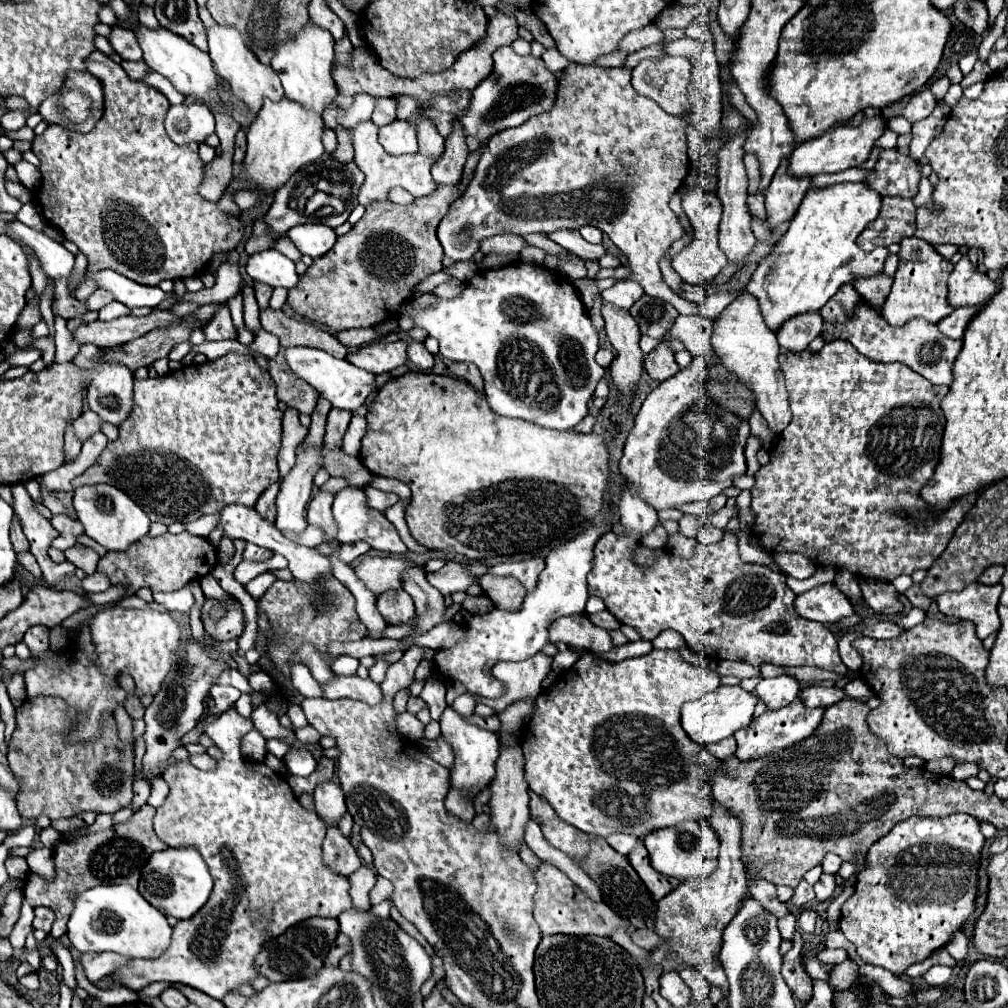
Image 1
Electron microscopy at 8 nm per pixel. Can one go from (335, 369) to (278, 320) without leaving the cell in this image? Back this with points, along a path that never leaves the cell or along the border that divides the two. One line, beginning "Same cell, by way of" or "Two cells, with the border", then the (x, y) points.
Two cells, with the border (284, 348), (308, 346), (324, 350), (335, 358), (346, 359)

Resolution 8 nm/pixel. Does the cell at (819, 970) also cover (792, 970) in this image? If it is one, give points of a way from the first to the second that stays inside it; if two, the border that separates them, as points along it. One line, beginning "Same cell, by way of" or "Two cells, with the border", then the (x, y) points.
Two cells, with the border (804, 954), (800, 957), (800, 961), (802, 962), (802, 965), (805, 967), (805, 970), (809, 973), (809, 976), (812, 978), (812, 980)

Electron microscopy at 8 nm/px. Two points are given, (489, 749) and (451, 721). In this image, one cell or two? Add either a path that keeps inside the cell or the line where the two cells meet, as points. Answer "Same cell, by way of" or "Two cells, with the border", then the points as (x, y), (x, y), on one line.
Same cell, by way of (474, 736)

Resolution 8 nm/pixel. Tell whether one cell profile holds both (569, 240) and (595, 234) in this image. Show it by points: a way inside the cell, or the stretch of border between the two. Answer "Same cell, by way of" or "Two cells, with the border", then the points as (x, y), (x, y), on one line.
Two cells, with the border (579, 231), (581, 233), (581, 236), (587, 242), (590, 242), (591, 244), (602, 244)

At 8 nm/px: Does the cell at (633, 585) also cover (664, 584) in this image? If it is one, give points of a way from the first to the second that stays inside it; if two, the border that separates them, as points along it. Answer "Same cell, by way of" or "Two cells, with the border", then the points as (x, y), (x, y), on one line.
Same cell, by way of (648, 583)

